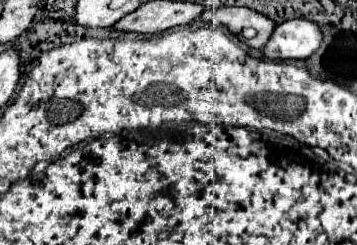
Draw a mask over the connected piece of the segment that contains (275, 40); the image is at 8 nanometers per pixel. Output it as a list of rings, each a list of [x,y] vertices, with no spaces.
[[[287,19],[275,25],[269,43],[261,49],[267,59],[307,59],[321,45],[321,31],[307,19]]]

